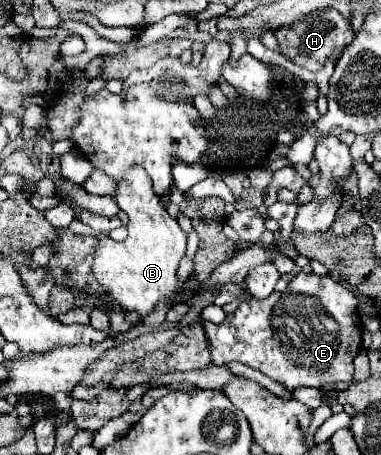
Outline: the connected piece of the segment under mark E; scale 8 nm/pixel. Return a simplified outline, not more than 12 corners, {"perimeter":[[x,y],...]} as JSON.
{"perimeter":[[298,273],[202,321],[212,363],[288,391],[352,381],[358,295]]}

